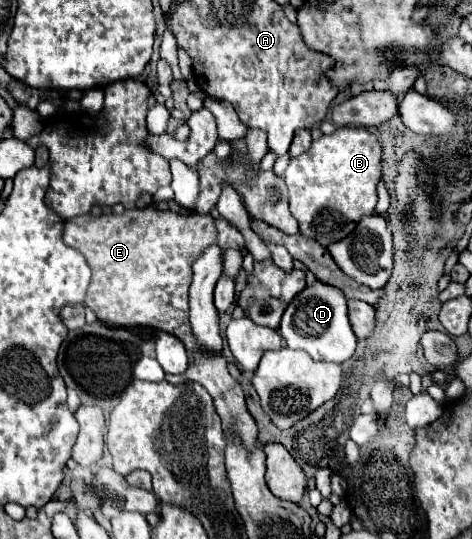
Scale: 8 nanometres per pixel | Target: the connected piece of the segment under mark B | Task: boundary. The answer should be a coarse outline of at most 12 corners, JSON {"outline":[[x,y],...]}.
{"outline":[[338,127],[284,179],[300,233],[328,247],[372,215],[382,145]]}

